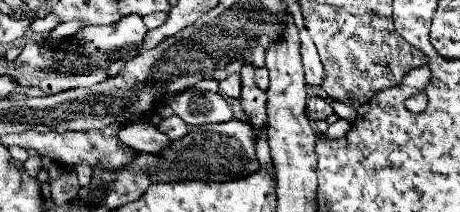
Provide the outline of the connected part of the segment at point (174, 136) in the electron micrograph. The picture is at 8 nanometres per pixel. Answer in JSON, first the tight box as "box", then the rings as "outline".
{"box":[159,116,189,140],"outline":[[[169,116],[161,122],[159,130],[163,130],[163,134],[167,134],[171,140],[179,140],[189,132],[189,126],[183,120],[179,120],[177,116]]]}

